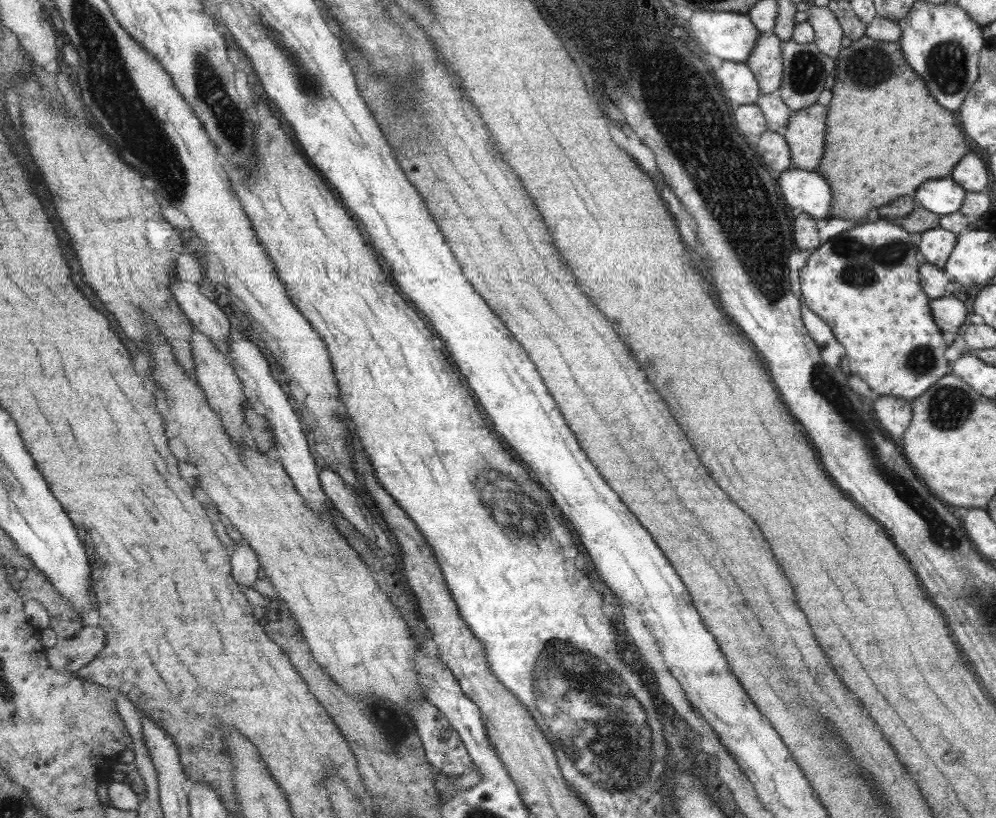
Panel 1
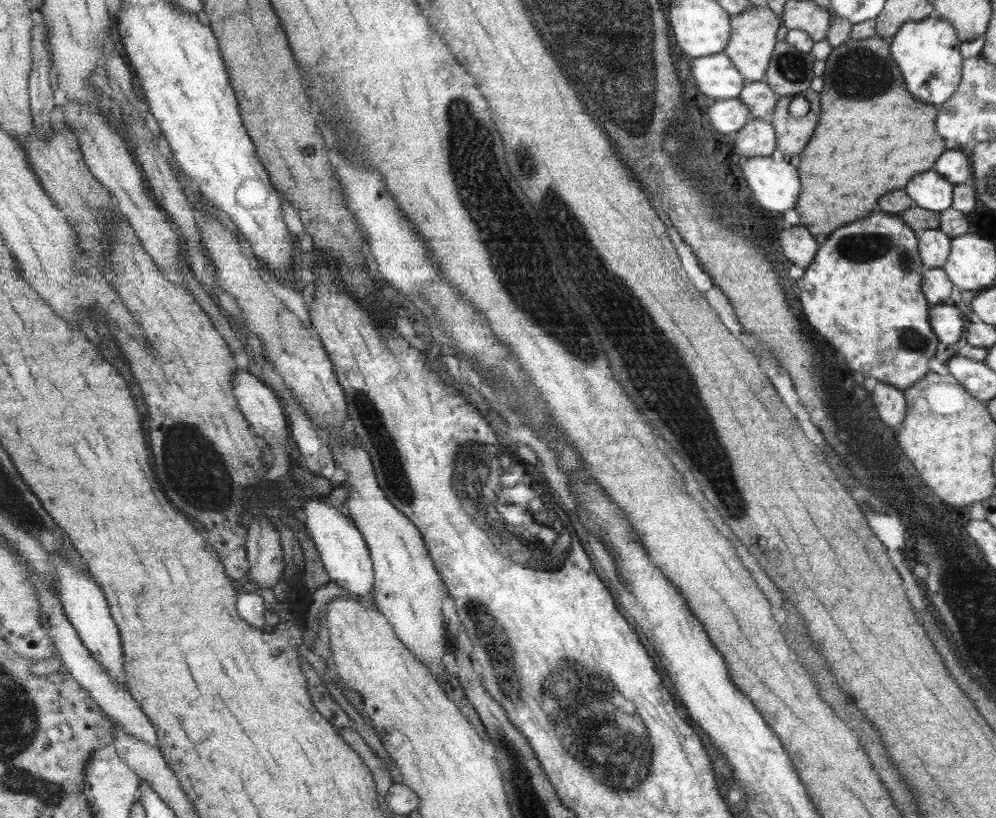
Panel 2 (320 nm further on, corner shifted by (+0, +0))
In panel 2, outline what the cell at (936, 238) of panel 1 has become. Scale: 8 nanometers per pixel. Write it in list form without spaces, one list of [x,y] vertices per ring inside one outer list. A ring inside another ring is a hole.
[[[937,228],[923,230],[918,239],[925,268],[942,268],[949,258],[951,238]]]

